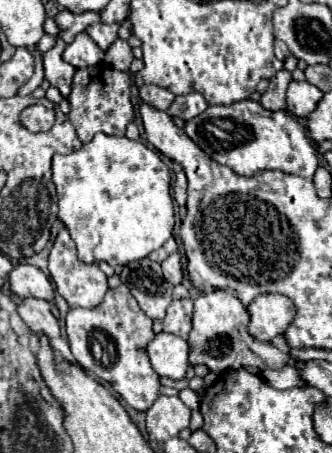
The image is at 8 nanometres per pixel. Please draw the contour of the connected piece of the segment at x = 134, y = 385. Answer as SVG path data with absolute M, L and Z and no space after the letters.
M120 284L108 290L104 302L96 308L70 308L66 316L66 334L70 350L78 364L98 380L108 382L134 410L148 410L160 396L160 376L148 360L148 340L152 340L152 318L140 312L136 298Z

